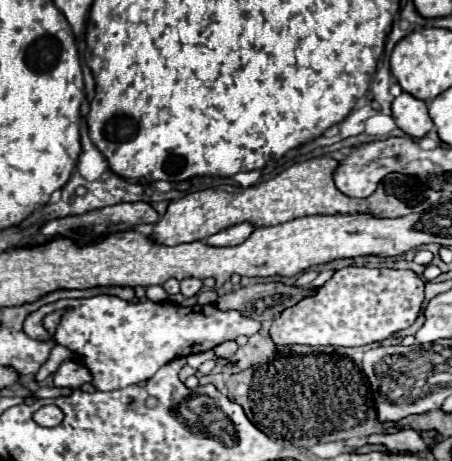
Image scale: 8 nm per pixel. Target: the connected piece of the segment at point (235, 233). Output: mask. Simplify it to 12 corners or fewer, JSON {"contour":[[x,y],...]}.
{"contour":[[250,222],[230,226],[206,242],[238,246],[258,230]]}

